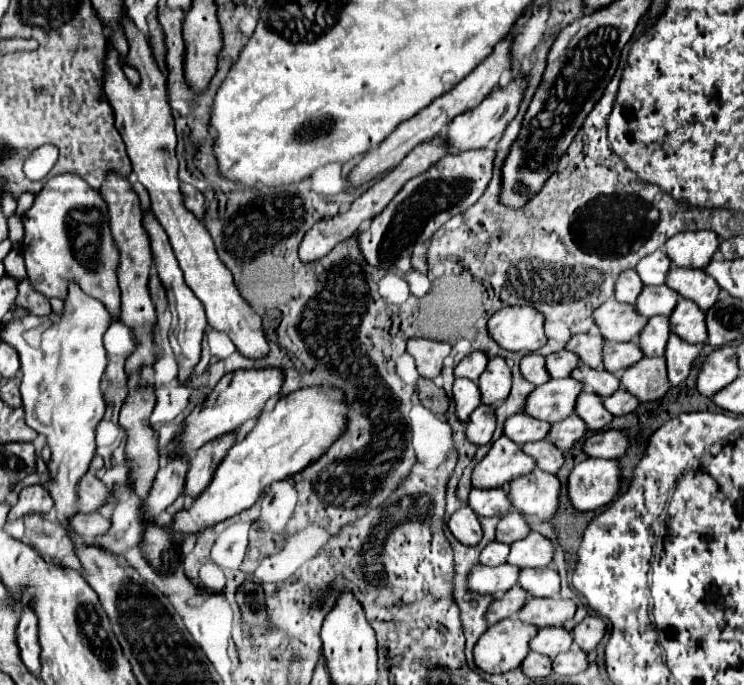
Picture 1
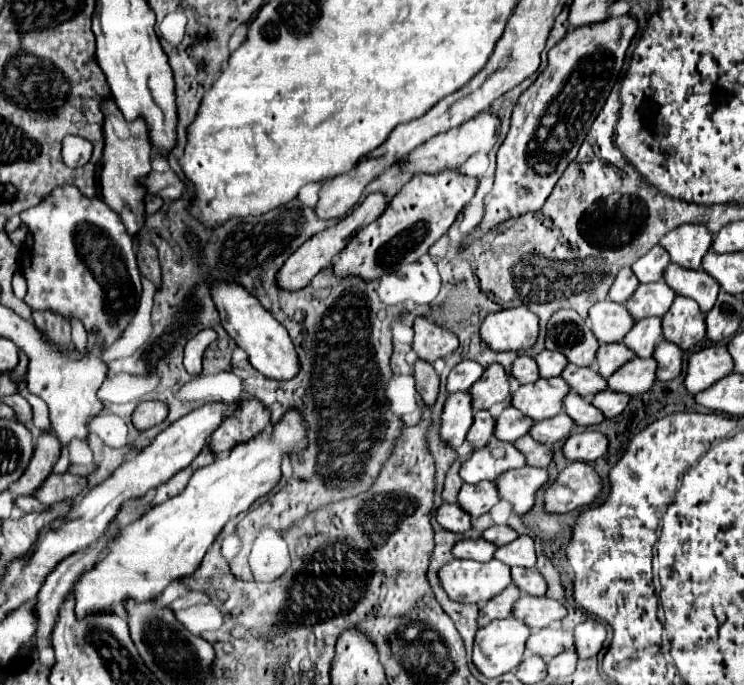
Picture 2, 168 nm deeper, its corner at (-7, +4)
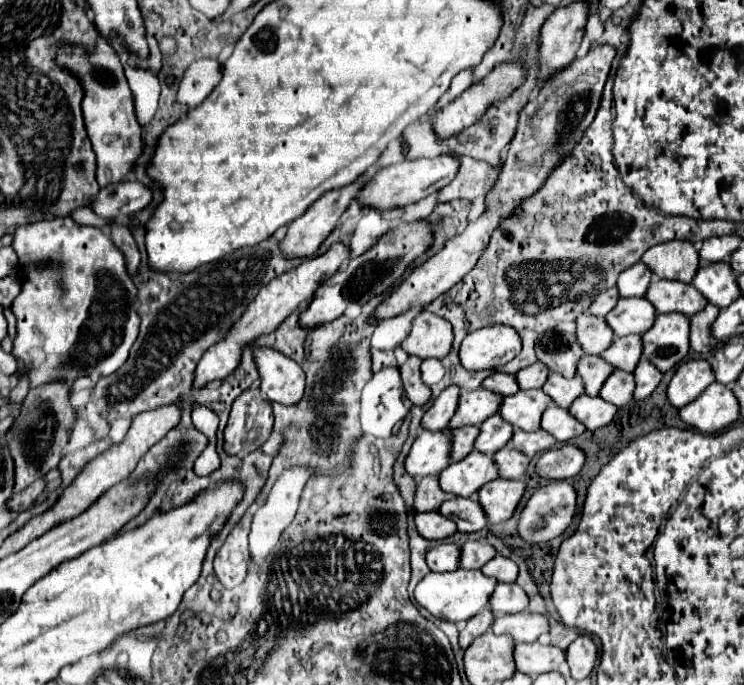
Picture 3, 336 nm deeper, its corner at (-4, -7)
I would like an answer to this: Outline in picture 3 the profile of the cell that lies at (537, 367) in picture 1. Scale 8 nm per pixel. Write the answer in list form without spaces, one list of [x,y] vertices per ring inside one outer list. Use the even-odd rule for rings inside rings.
[[[492,373],[484,383],[482,383],[486,389],[490,391],[496,391],[500,395],[516,395],[520,391],[518,387],[518,381],[516,381],[516,375],[510,375],[510,373]]]

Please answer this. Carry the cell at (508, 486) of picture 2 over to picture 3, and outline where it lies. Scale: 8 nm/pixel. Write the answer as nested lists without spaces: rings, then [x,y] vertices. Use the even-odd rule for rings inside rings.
[[[498,477],[486,483],[478,495],[480,495],[480,505],[484,505],[488,521],[490,523],[508,521],[514,515],[520,499],[524,497],[524,491],[526,491],[524,481]]]

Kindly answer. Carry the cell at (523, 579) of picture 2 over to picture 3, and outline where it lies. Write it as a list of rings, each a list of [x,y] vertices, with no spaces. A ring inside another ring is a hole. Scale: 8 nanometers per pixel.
[[[498,583],[492,593],[490,609],[494,613],[518,613],[528,607],[528,595],[518,583]]]

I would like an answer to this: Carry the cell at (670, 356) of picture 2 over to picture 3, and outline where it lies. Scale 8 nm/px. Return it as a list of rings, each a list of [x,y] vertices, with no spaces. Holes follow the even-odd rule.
[[[640,359],[636,371],[636,393],[634,393],[634,399],[644,399],[648,397],[662,381],[662,373],[656,365],[652,365],[648,359]]]

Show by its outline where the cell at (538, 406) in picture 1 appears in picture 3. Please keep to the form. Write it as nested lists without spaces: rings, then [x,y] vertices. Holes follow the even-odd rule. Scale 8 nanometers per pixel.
[[[530,389],[530,391],[518,391],[516,395],[504,397],[498,413],[514,427],[520,427],[524,431],[538,431],[542,413],[550,405],[552,399],[548,399],[548,395],[542,389]]]

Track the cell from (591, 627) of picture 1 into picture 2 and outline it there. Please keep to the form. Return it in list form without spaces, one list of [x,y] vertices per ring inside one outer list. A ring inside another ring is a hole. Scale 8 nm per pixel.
[[[589,618],[575,628],[575,648],[579,660],[597,656],[597,652],[603,648],[603,642],[605,642],[605,626],[599,624],[597,620]]]

